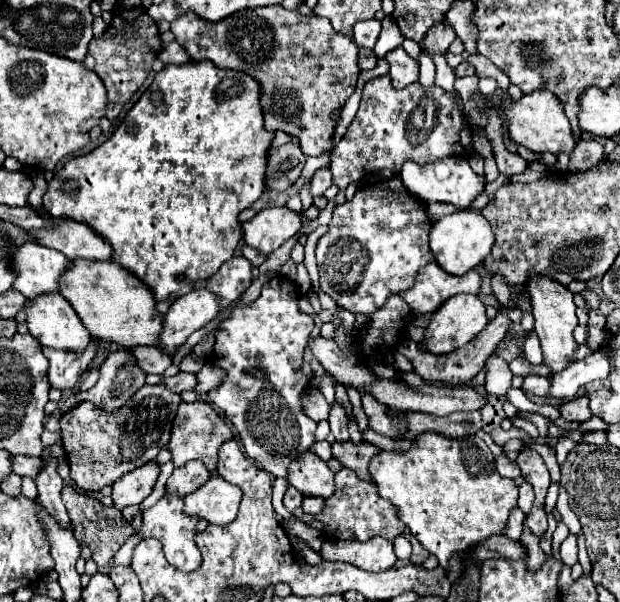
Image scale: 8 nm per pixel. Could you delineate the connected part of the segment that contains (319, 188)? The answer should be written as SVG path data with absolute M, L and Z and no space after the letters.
M324 166L324 168L316 170L316 174L314 174L314 178L312 178L312 182L310 182L310 194L312 194L314 198L324 196L324 192L330 188L330 184L332 184L330 170L328 170L328 166Z

